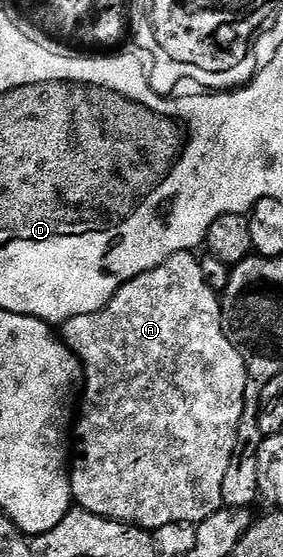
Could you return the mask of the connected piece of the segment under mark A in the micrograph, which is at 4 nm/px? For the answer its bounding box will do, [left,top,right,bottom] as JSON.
[62,251,248,529]

